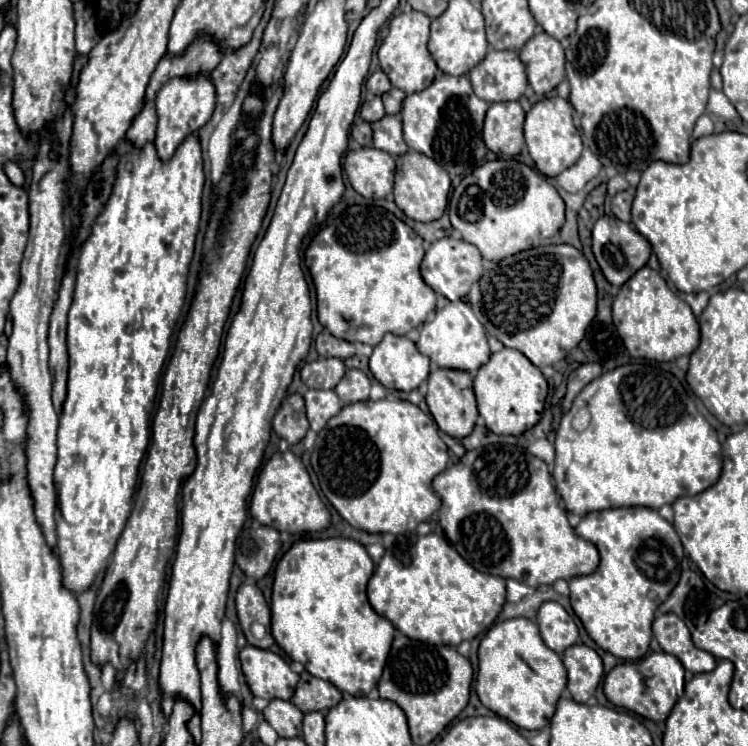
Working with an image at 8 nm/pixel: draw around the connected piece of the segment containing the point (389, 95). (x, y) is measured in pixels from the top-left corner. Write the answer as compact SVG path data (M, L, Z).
M392 88L390 92L386 92L386 94L382 96L382 102L384 102L384 106L386 106L386 114L396 116L396 114L402 110L402 100L404 100L404 98L406 98L404 90Z

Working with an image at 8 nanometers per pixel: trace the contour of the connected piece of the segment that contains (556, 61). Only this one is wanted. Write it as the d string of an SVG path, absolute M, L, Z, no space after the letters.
M538 32L520 52L528 82L536 94L552 92L564 78L564 48L546 32Z

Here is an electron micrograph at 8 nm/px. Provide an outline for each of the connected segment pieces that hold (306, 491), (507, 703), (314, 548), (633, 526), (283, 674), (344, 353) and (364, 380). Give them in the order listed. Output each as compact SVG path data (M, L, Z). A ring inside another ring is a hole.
M276 452L260 470L258 482L254 486L250 514L264 526L276 528L278 532L290 534L310 534L322 532L330 526L330 512L320 500L312 486L312 480L298 456L292 452Z
M524 617L495 623L480 642L478 660L480 664L478 664L478 676L476 676L478 680L476 692L480 702L488 710L500 714L502 718L526 730L542 730L550 722L560 698L560 692L566 688L566 668L560 656L544 644L536 623Z
M300 540L278 562L272 588L272 634L278 646L294 662L302 662L312 676L326 680L352 696L368 696L368 692L376 688L394 638L394 624L376 614L366 598L366 584L372 572L374 562L356 540Z
M608 508L586 514L576 526L576 534L592 542L600 552L600 566L596 572L570 580L570 602L576 616L602 650L608 650L622 660L640 660L650 648L654 612L680 580L684 552L674 526L652 508Z
M246 646L240 652L242 670L246 682L254 696L266 700L290 700L300 676L290 668L290 664L274 654L272 650L262 650L256 646Z
M320 334L316 338L316 350L322 358L340 358L340 360L346 360L350 356L356 354L354 346L346 340L338 340L330 334Z
M346 370L344 378L340 380L340 384L334 388L342 406L360 402L360 400L368 400L370 394L370 380L362 370Z

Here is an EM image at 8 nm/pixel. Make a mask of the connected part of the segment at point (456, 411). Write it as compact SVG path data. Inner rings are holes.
M434 368L428 376L428 394L426 404L430 414L434 416L438 428L452 438L466 438L478 418L474 390L472 390L472 376L462 370L448 370L448 368Z

